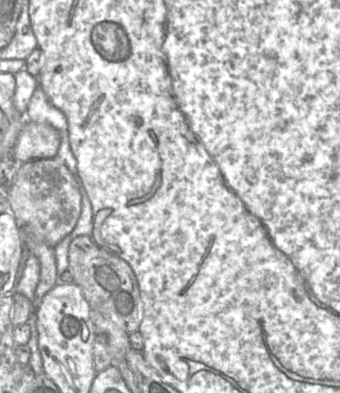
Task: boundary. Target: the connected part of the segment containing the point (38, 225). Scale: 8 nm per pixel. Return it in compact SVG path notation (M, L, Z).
M58 158L34 159L20 163L11 187L5 193L7 210L15 217L19 227L34 233L47 245L54 248L64 237L72 232L81 213L81 193L73 175Z

